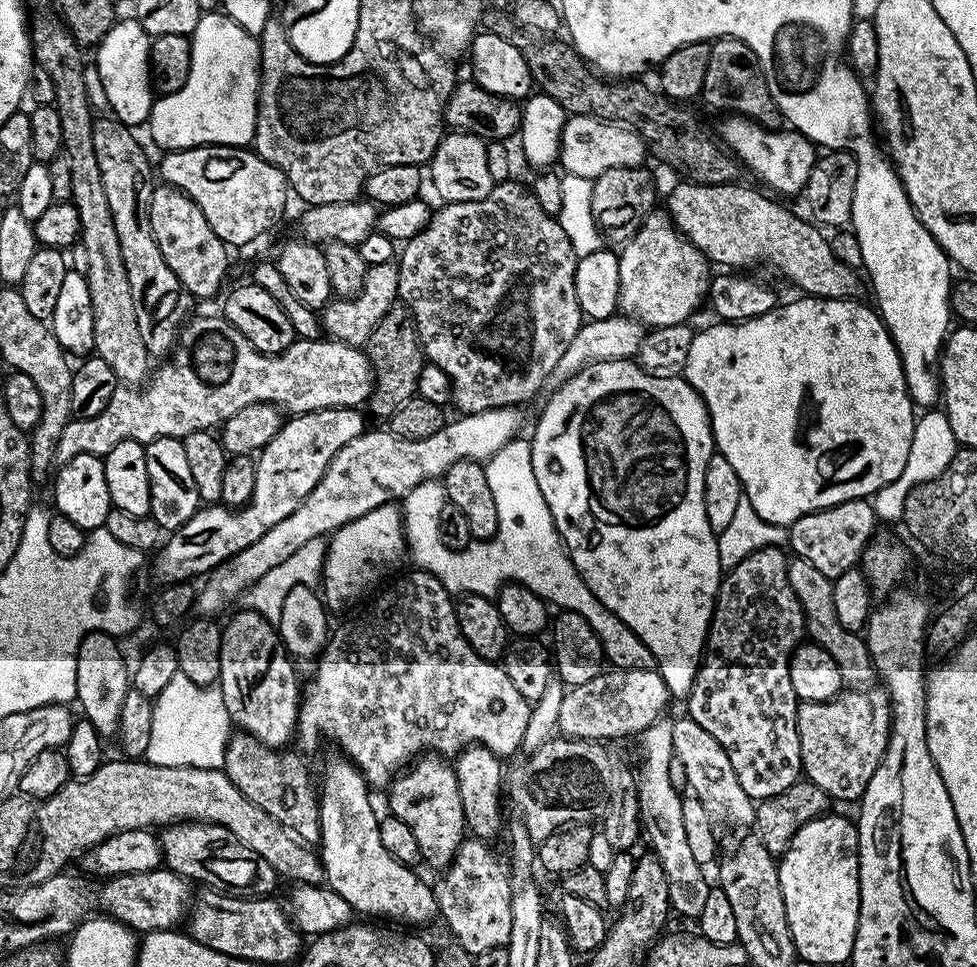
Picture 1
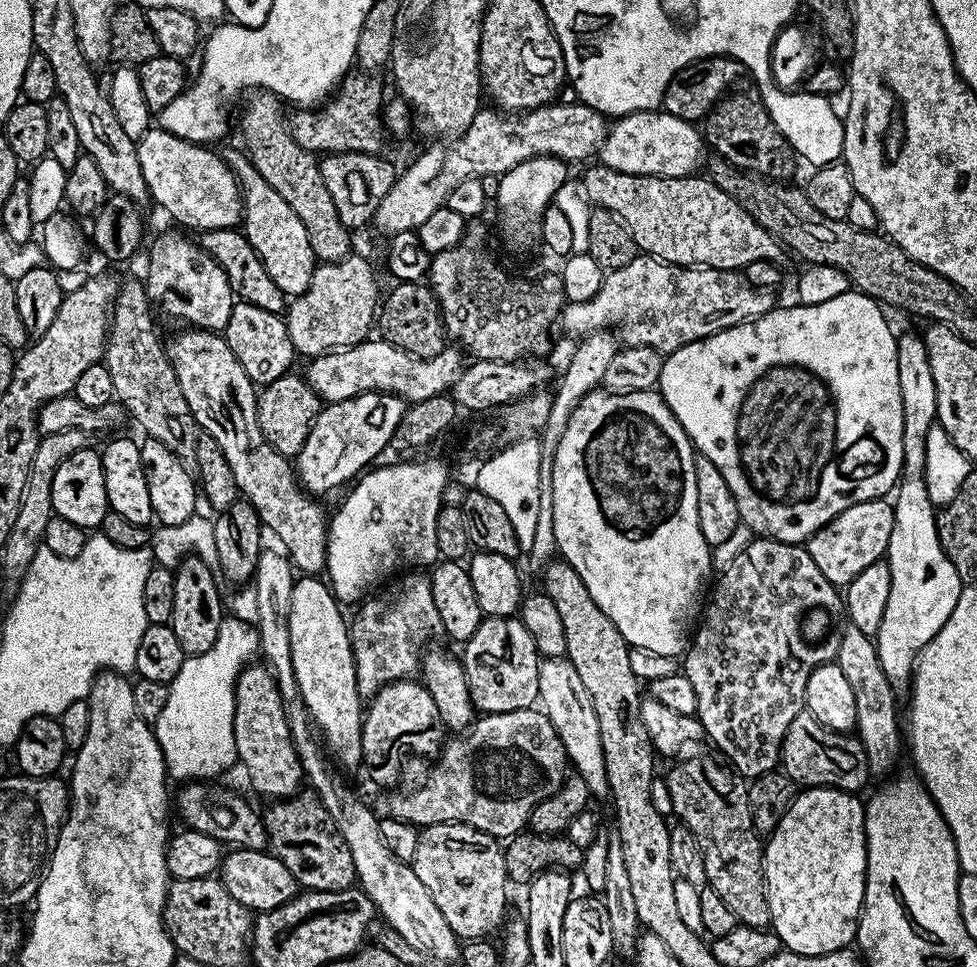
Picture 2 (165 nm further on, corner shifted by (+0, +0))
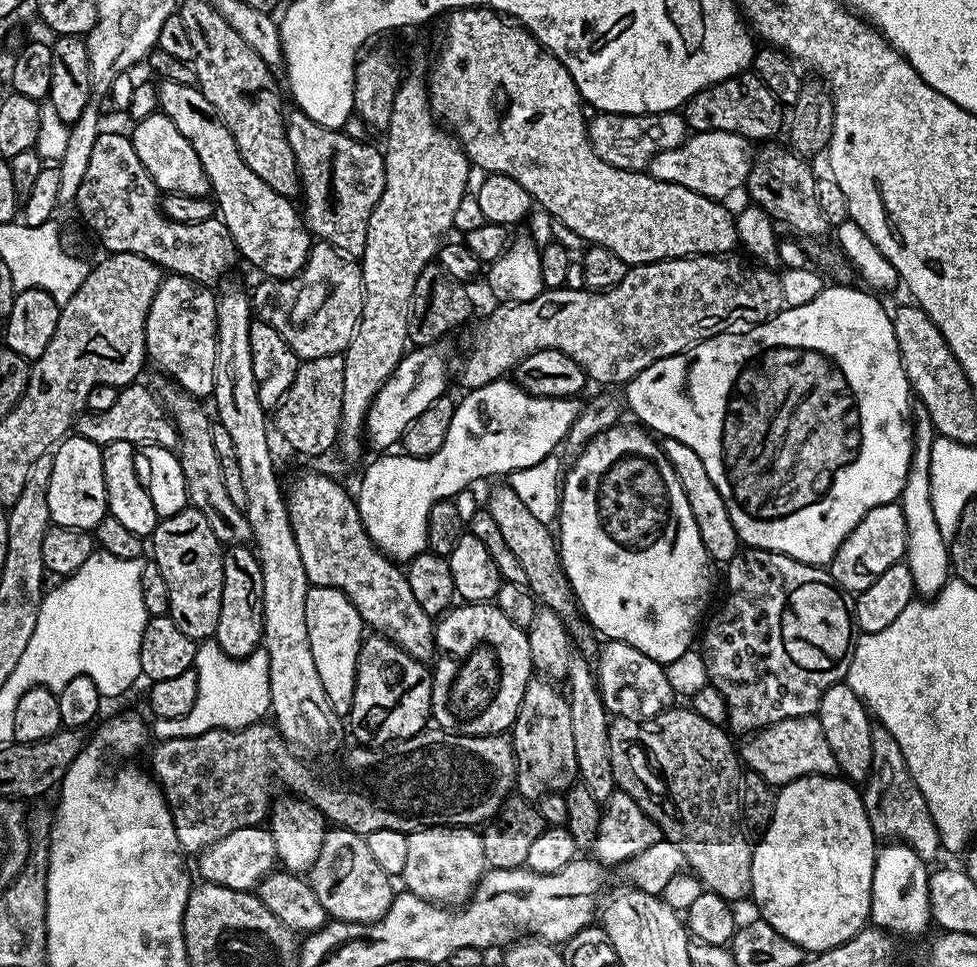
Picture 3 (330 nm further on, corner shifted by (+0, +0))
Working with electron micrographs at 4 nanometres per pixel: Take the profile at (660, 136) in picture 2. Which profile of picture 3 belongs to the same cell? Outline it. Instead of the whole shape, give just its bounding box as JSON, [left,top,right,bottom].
[646,132,753,202]

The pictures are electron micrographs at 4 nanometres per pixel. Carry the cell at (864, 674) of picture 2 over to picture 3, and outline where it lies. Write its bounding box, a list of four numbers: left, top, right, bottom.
[864,726,941,858]

